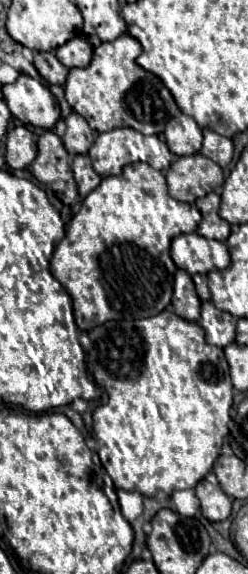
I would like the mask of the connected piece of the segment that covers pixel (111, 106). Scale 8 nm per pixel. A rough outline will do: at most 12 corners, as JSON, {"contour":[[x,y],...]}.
{"contour":[[129,33],[69,71],[65,99],[95,131],[159,135],[179,113],[135,63]]}

